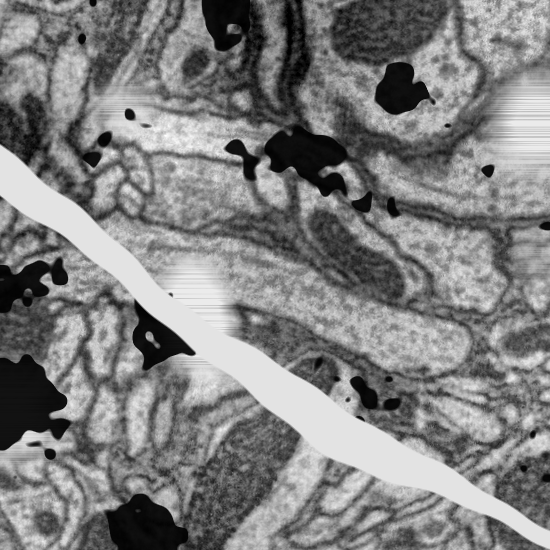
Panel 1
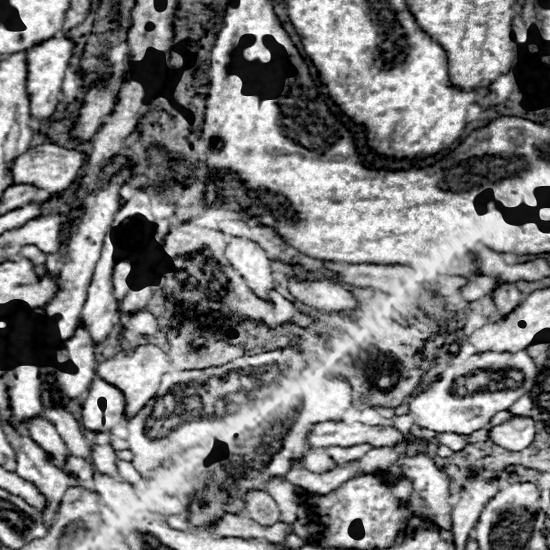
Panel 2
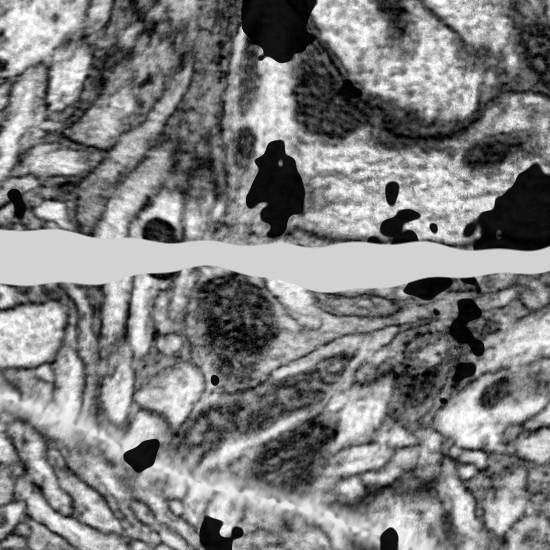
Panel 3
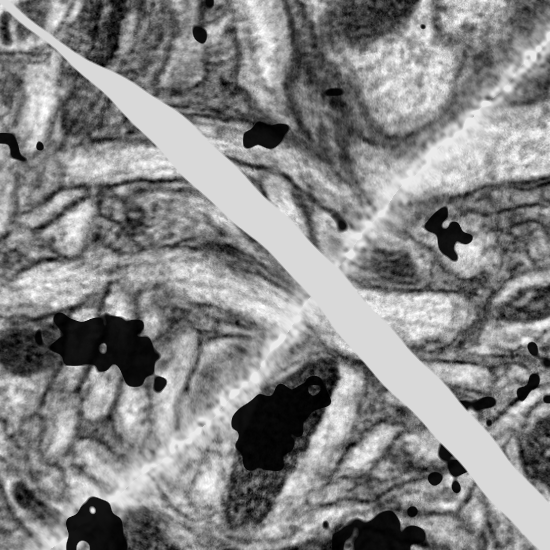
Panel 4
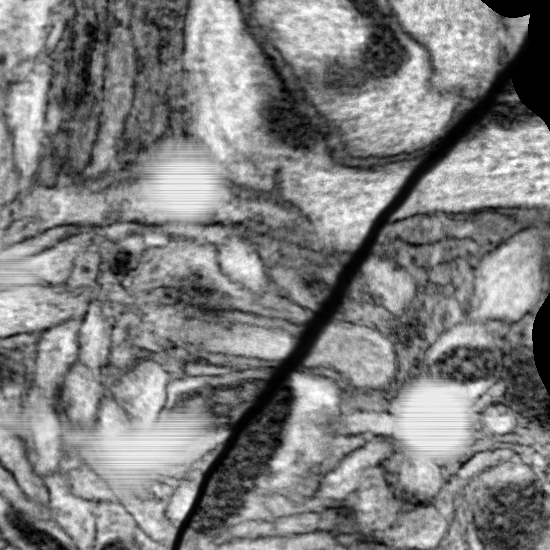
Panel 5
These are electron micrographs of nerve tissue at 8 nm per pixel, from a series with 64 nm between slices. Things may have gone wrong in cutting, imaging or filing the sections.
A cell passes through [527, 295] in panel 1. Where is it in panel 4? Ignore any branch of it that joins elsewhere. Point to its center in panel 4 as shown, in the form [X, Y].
[540, 247]

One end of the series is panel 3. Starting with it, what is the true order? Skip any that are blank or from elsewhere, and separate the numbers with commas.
3, 2, 5, 4, 1

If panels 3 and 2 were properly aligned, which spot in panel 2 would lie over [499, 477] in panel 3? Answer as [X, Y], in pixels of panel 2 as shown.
[474, 458]

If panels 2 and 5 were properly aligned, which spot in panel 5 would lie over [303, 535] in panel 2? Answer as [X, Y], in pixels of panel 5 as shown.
[322, 528]

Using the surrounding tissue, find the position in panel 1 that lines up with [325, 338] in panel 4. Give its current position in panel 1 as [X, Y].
[326, 329]

